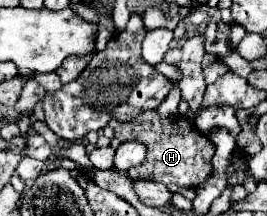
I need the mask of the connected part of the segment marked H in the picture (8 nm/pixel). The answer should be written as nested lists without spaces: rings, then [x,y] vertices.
[[[145,111],[141,117],[135,117],[133,121],[121,123],[111,121],[109,123],[113,131],[125,131],[125,141],[139,141],[147,147],[147,157],[139,167],[133,167],[127,171],[131,179],[149,179],[168,186],[177,184],[181,187],[201,187],[207,177],[213,173],[211,157],[213,157],[213,143],[199,133],[199,129],[181,113],[175,113],[171,117],[161,117],[157,111]]]

